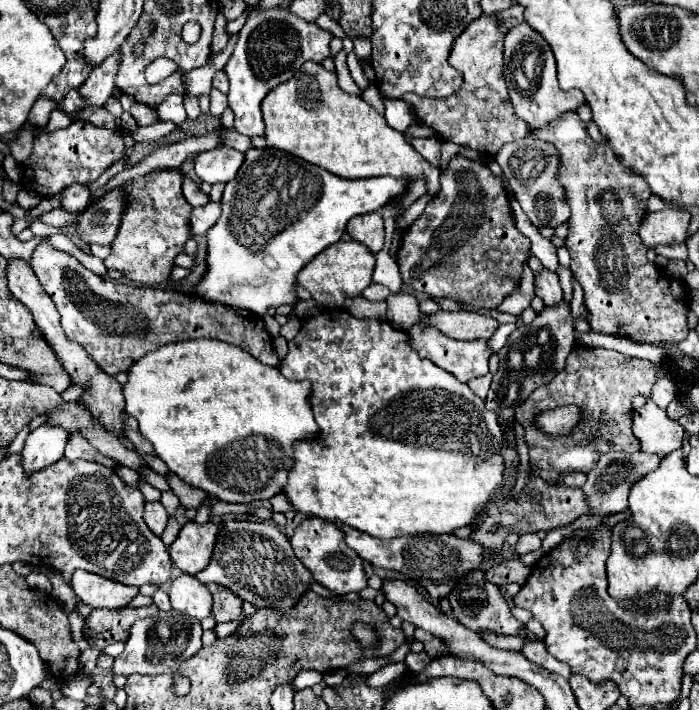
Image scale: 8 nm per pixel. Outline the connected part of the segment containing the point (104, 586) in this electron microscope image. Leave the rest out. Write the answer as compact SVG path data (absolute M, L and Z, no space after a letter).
M76 570L72 574L70 586L74 594L90 608L108 608L108 610L124 608L138 594L138 588L134 586L112 582L108 578L84 570Z

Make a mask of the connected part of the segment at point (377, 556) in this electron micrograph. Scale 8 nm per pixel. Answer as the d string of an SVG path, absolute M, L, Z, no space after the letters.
M344 528L342 532L346 536L346 544L366 562L372 562L380 568L398 570L418 584L422 584L430 598L438 600L450 594L454 584L468 572L480 566L484 548L472 540L462 540L458 536L400 536L396 540L376 540L374 536L368 536L366 532L356 532L356 528Z

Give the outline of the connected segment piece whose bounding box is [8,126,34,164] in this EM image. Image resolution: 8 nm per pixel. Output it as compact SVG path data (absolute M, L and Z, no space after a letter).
M24 126L20 138L16 138L14 142L10 142L10 150L12 150L12 156L16 158L16 162L24 164L24 156L28 156L32 152L32 142L34 142L34 136L32 136L32 126Z

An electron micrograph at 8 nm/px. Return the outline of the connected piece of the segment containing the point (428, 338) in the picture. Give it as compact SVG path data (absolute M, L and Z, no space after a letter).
M414 324L408 330L408 334L410 334L410 340L412 340L414 348L420 352L422 358L432 360L436 366L448 370L450 374L454 374L462 382L468 382L472 378L478 378L478 376L488 374L488 358L490 358L490 352L486 350L486 340L472 340L472 342L452 340L452 338L440 334L436 328L424 326L424 324Z

